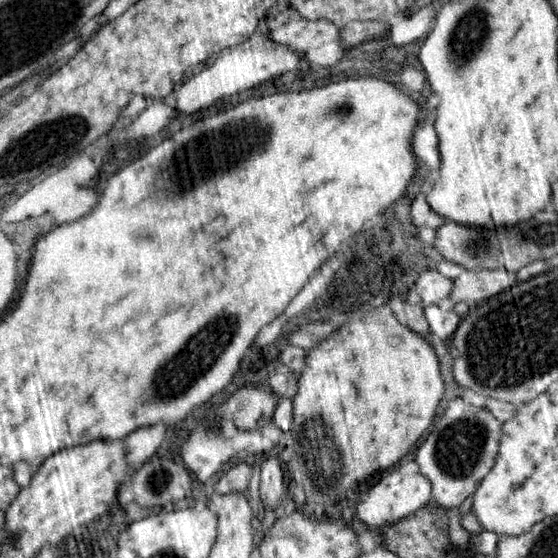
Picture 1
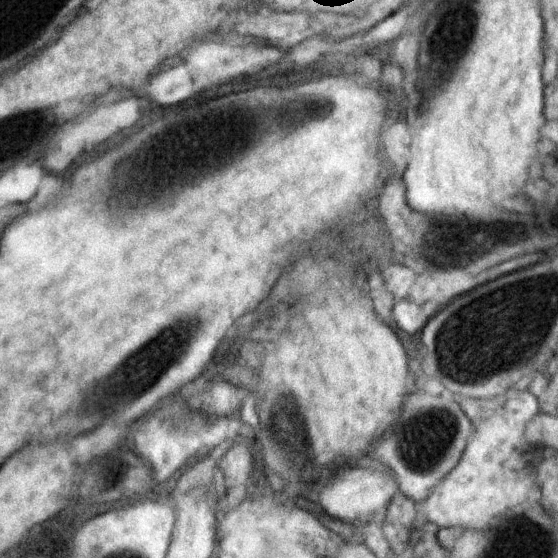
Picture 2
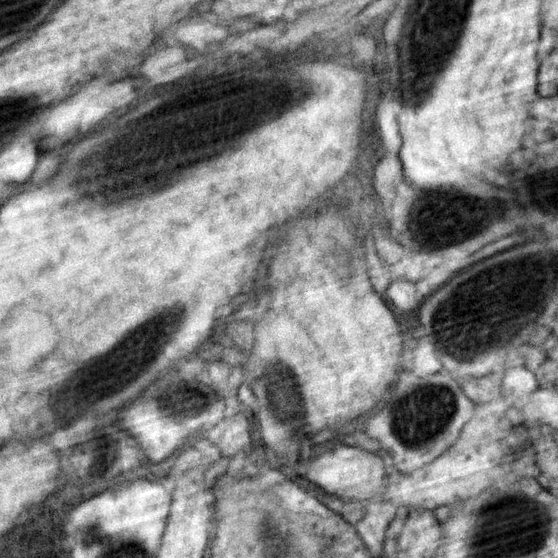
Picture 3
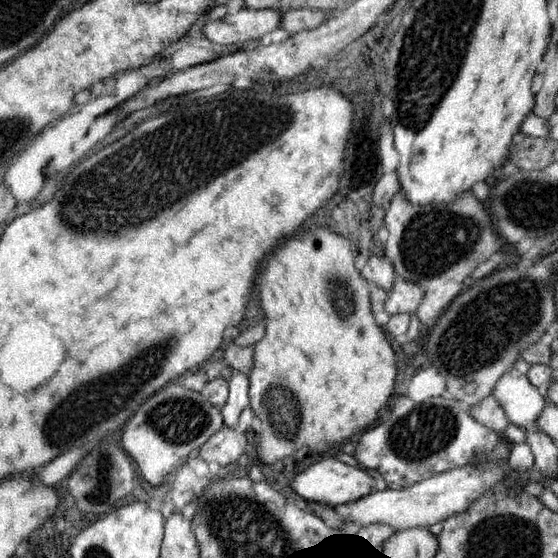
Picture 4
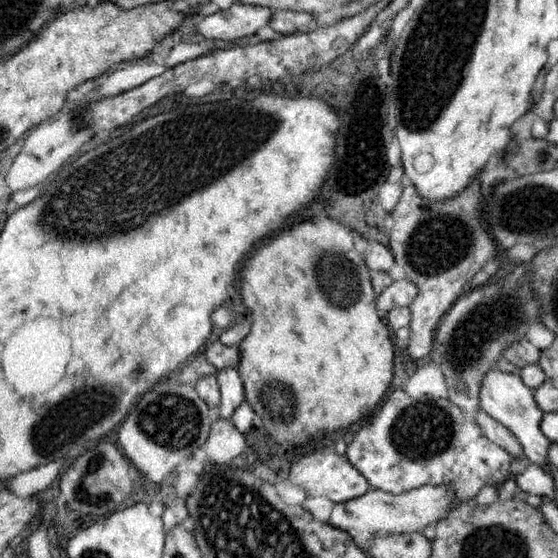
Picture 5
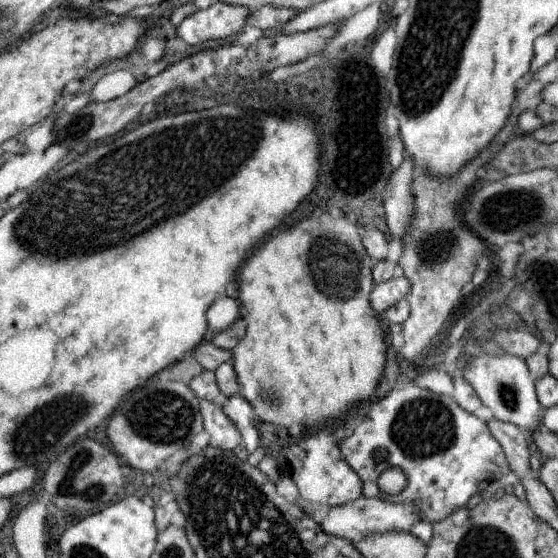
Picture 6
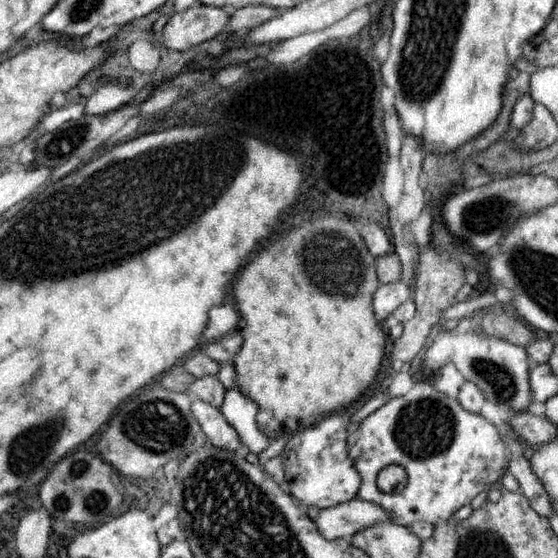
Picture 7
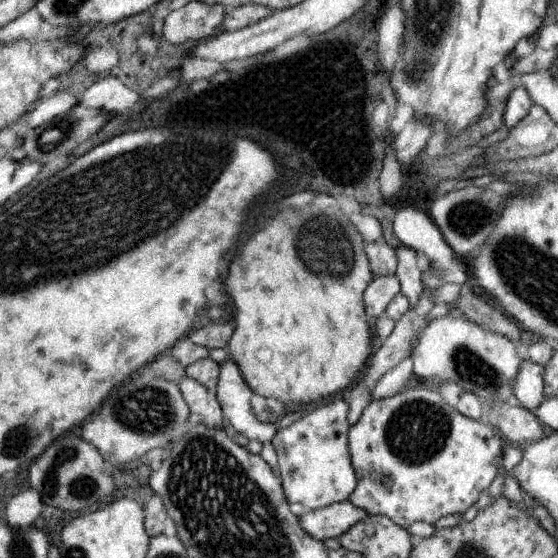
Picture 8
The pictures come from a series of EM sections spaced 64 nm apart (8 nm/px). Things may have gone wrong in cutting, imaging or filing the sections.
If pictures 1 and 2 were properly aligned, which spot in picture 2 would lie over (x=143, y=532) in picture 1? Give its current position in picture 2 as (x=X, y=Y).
(x=105, y=527)

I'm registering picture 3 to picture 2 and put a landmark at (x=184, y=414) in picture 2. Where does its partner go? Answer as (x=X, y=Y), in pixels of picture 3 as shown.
(x=182, y=394)

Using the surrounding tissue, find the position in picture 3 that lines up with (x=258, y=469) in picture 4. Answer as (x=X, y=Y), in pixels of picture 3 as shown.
(x=262, y=448)

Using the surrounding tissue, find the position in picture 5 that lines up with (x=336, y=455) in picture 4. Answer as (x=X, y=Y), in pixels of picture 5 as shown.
(x=339, y=453)

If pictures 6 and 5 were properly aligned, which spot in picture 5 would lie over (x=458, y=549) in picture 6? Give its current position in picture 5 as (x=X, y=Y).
(x=458, y=550)

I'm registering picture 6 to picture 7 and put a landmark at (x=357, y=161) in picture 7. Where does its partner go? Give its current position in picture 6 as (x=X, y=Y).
(x=356, y=158)

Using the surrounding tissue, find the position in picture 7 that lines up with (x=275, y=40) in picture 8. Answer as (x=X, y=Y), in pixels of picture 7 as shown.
(x=270, y=40)

